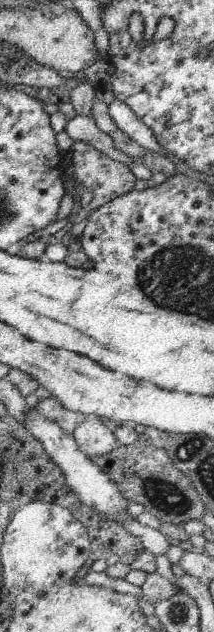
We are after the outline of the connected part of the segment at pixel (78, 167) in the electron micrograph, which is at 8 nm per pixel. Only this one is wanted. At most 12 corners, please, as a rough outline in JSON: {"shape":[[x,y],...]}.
{"shape":[[83,141],[70,153],[74,179],[94,191],[93,210],[134,189],[128,165]]}

